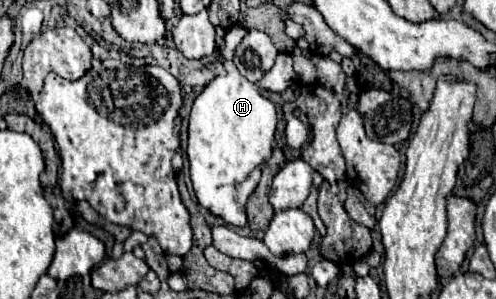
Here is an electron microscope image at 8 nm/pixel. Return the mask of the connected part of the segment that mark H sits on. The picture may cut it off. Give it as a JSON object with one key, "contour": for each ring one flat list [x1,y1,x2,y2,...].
{"contour":[[233,25,225,35,223,65,225,73,217,75,195,99,189,117,189,173,199,205,215,217,235,227,245,227,245,203,261,179,261,167,271,157,273,135,277,129,275,105,257,91,233,65,235,45,247,35,247,29]]}

